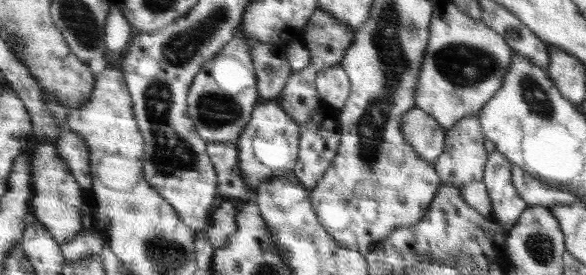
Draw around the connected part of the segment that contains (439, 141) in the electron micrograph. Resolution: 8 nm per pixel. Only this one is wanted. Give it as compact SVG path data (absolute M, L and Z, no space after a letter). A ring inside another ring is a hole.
M418 107L413 108L401 122L405 140L422 159L436 162L445 153L446 131L433 116Z

